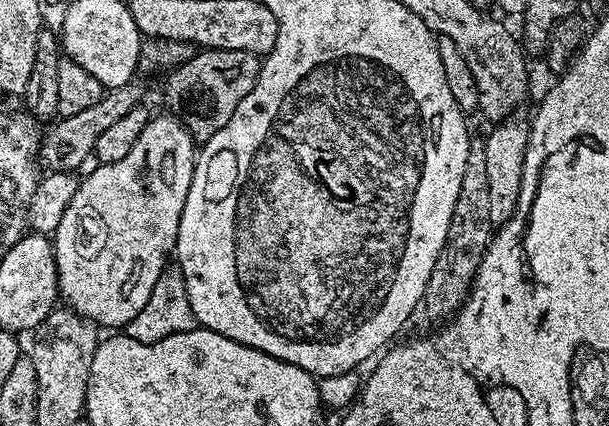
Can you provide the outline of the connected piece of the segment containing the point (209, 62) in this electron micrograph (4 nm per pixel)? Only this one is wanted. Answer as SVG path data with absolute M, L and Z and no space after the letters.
M238 49L197 50L193 59L186 61L186 65L174 69L167 76L168 84L164 87L164 103L168 107L165 108L175 115L181 125L191 133L193 143L203 145L206 141L210 141L210 137L214 137L214 133L218 133L218 129L222 129L222 125L226 125L226 121L230 121L230 117L234 117L234 109L238 109L238 105L242 105L246 93L250 93L250 89L254 89L260 76L261 66L261 56L249 51L239 51Z

